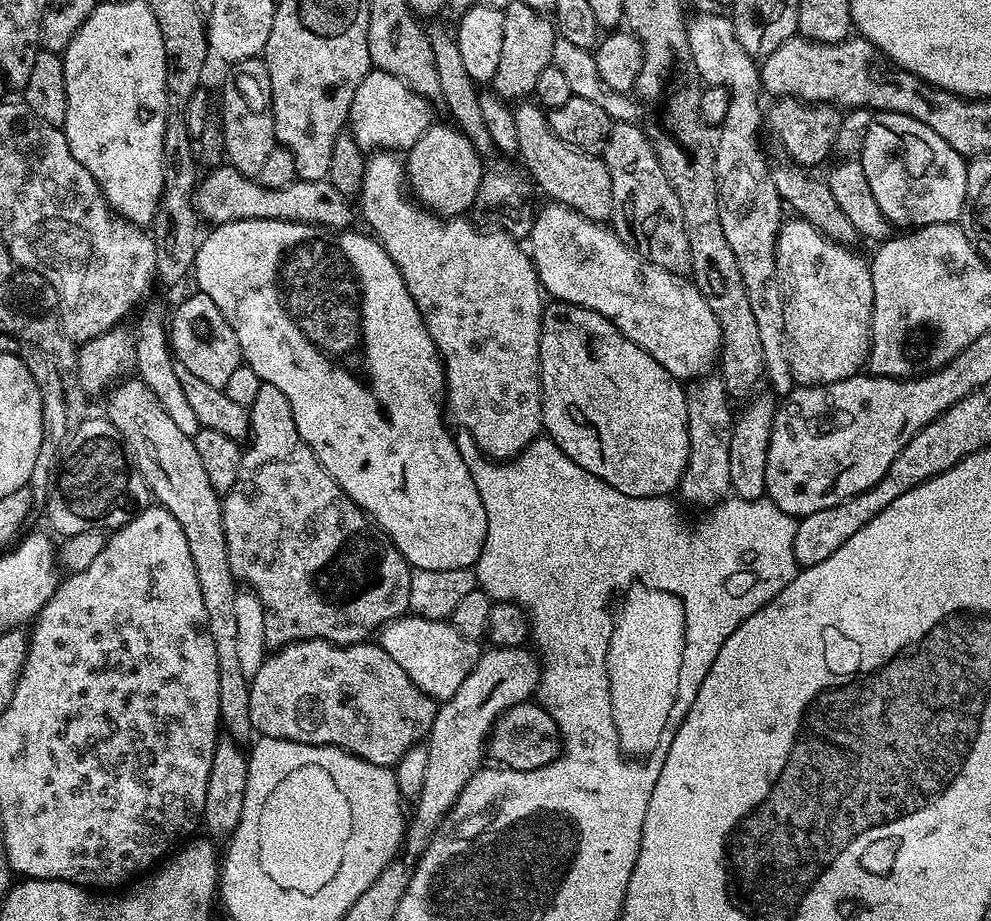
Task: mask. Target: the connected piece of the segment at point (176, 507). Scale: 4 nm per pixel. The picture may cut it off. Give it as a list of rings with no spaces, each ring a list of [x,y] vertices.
[[[125,378],[115,385],[108,398],[107,419],[118,430],[132,463],[146,482],[151,499],[159,507],[170,510],[178,526],[182,526],[182,534],[186,534],[190,558],[194,561],[194,574],[198,574],[198,586],[202,590],[206,626],[210,638],[214,638],[214,654],[218,658],[220,722],[231,739],[247,741],[254,732],[250,722],[250,678],[242,674],[238,663],[238,622],[234,607],[238,582],[230,570],[226,554],[221,493],[216,492],[210,486],[210,478],[206,478],[195,439],[178,430],[170,414],[166,414],[162,402],[158,402],[154,390],[150,390],[144,380]]]

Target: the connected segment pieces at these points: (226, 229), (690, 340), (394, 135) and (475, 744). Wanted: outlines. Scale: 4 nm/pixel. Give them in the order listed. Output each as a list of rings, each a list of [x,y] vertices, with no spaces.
[[[243,220],[242,222],[230,222],[222,224],[211,229],[212,233],[205,235],[200,241],[200,248],[196,252],[196,263],[194,265],[194,277],[196,276],[196,284],[203,295],[209,296],[214,302],[214,306],[218,306],[218,310],[226,318],[226,322],[234,330],[234,334],[238,338],[238,346],[243,363],[249,364],[254,370],[254,374],[258,374],[258,378],[270,386],[278,386],[278,390],[282,390],[282,394],[286,394],[286,398],[290,402],[290,410],[294,414],[294,426],[298,426],[298,434],[302,434],[302,442],[306,442],[306,446],[310,446],[310,450],[314,454],[314,458],[318,458],[318,462],[326,470],[326,474],[330,474],[330,478],[334,478],[334,482],[342,489],[344,494],[350,497],[363,511],[368,519],[391,540],[392,545],[399,550],[402,558],[406,558],[406,562],[413,568],[421,568],[422,570],[458,570],[459,568],[472,568],[476,559],[482,554],[482,546],[486,538],[486,510],[482,506],[482,498],[478,494],[478,486],[474,486],[474,478],[470,474],[470,470],[464,465],[464,459],[457,446],[453,433],[448,433],[448,428],[444,425],[444,416],[446,420],[446,381],[444,379],[444,365],[440,358],[440,352],[434,346],[434,342],[430,338],[430,334],[424,325],[422,314],[418,310],[418,306],[414,306],[414,298],[410,294],[410,290],[406,290],[406,282],[402,278],[402,274],[398,270],[398,266],[394,266],[394,262],[390,258],[390,254],[386,254],[386,250],[380,244],[380,241],[371,235],[365,234],[363,231],[352,232],[353,230],[345,230],[335,233],[331,236],[326,234],[325,229],[316,228],[312,224],[299,224],[298,222],[282,222],[281,220]]]
[[[555,202],[545,203],[545,208],[535,213],[532,222],[532,234],[530,237],[530,255],[532,265],[536,267],[536,273],[540,279],[541,289],[551,299],[556,302],[566,304],[577,304],[583,308],[594,310],[598,314],[602,314],[618,331],[626,338],[630,338],[630,342],[634,342],[642,350],[646,350],[646,354],[650,354],[650,358],[654,358],[654,362],[658,362],[658,366],[662,366],[673,378],[681,382],[695,382],[701,378],[707,377],[713,371],[714,365],[717,363],[720,349],[720,327],[718,326],[718,318],[714,318],[714,310],[710,310],[710,306],[706,306],[706,298],[697,290],[695,283],[691,279],[683,276],[675,276],[672,272],[662,270],[658,266],[654,266],[648,260],[633,252],[631,248],[626,247],[615,232],[607,223],[599,220],[591,220],[582,214],[578,214],[574,210],[570,210],[565,204],[557,204]]]
[[[370,70],[366,78],[362,78],[362,86],[354,94],[354,102],[350,102],[350,114],[347,127],[352,133],[354,142],[365,154],[393,151],[397,154],[414,146],[422,134],[434,123],[433,105],[422,94],[414,94],[406,82],[398,82],[394,74],[386,74]]]
[[[489,647],[481,651],[480,661],[470,674],[466,674],[466,682],[458,686],[458,694],[437,707],[432,728],[426,737],[426,783],[422,785],[422,794],[414,801],[416,813],[413,816],[411,813],[407,821],[403,842],[412,858],[427,850],[462,794],[466,782],[470,782],[472,775],[479,772],[485,763],[488,735],[496,719],[508,708],[533,699],[540,687],[541,667],[537,653],[527,647]]]

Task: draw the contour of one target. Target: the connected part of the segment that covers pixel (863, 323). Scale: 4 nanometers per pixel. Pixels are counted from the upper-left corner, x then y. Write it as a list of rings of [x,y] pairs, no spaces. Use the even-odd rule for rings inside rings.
[[[799,218],[785,219],[780,226],[780,233],[776,239],[776,274],[780,282],[780,292],[784,296],[784,317],[786,318],[786,334],[788,335],[787,347],[790,349],[792,374],[795,383],[800,386],[813,384],[833,384],[857,375],[865,367],[868,351],[872,349],[872,307],[874,306],[874,282],[872,270],[867,259],[852,253],[851,247],[829,240],[822,235],[808,220]]]

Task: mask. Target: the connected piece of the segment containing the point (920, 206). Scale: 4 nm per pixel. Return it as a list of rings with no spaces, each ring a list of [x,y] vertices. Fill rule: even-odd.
[[[877,112],[870,122],[870,130],[866,130],[858,159],[866,174],[870,194],[874,194],[874,202],[880,215],[889,225],[897,224],[900,227],[897,229],[911,230],[931,224],[951,224],[961,219],[966,198],[968,164],[965,157],[959,156],[945,140],[938,138],[938,134],[930,130],[930,126],[914,118],[906,118],[906,114]]]

